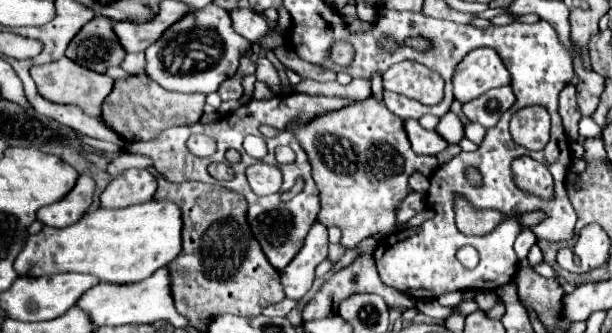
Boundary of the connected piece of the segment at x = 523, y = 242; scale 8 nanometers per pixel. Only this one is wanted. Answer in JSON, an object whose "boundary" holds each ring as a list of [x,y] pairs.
{"boundary":[[[524,228],[524,230],[520,232],[520,236],[516,238],[516,242],[514,242],[514,250],[516,250],[516,254],[518,254],[520,260],[526,258],[526,254],[528,254],[528,250],[530,250],[532,244],[536,244],[536,236],[532,234],[532,230]]]}

